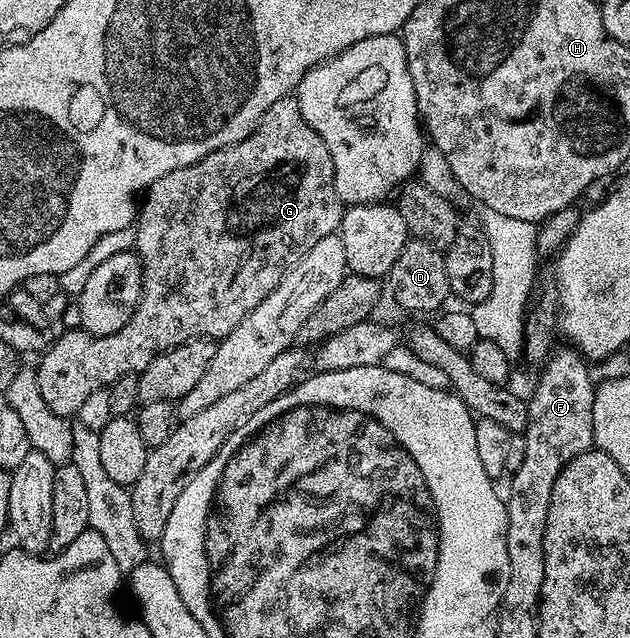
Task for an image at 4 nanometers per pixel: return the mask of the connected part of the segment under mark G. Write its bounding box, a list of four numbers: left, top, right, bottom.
[35,95,342,418]

